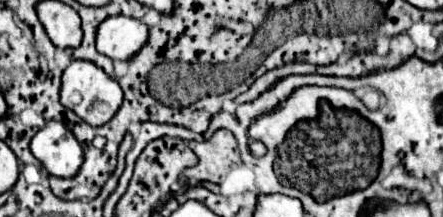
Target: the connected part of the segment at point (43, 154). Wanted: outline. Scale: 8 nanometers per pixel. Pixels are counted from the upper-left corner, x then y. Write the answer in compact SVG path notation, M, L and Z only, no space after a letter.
M46 122L30 142L32 154L50 176L72 178L78 174L84 154L70 130L62 122Z

